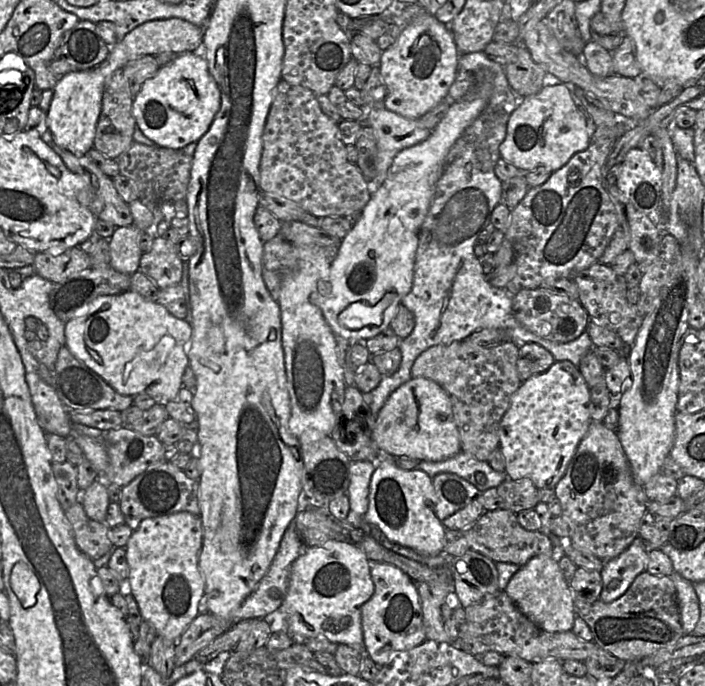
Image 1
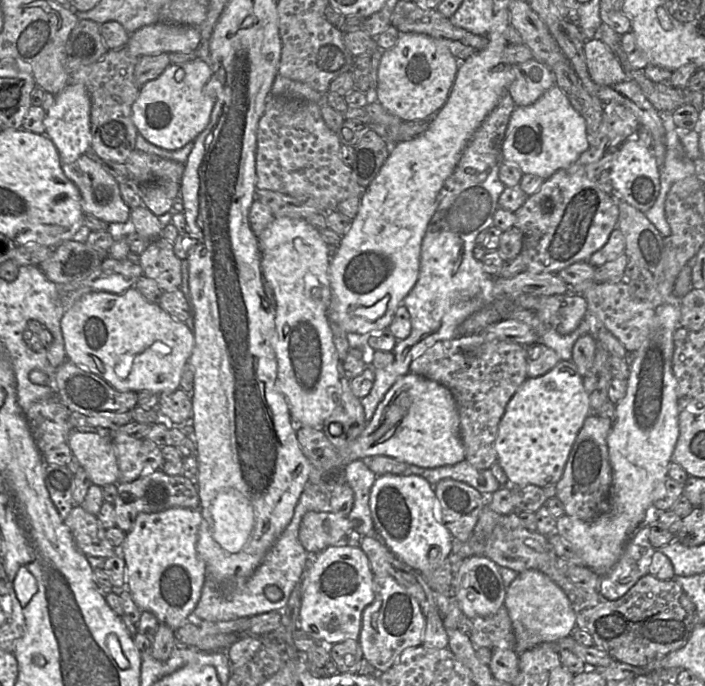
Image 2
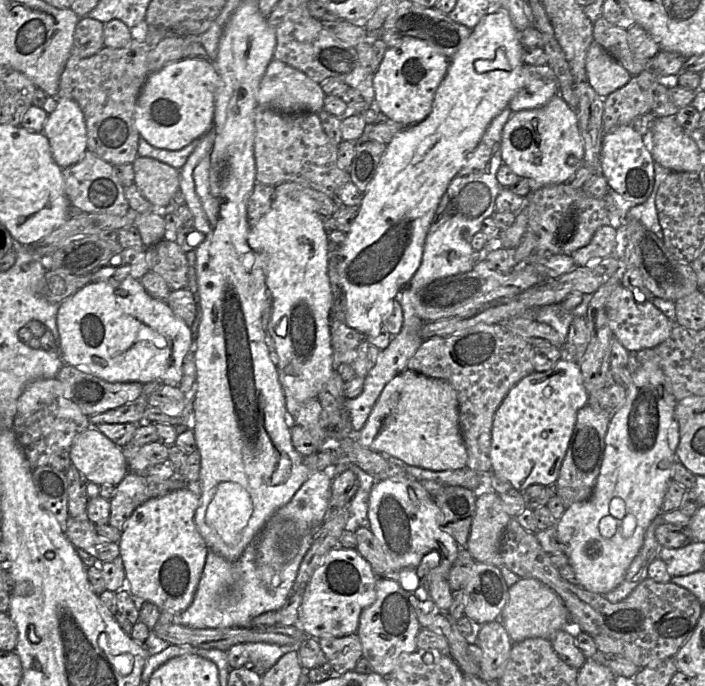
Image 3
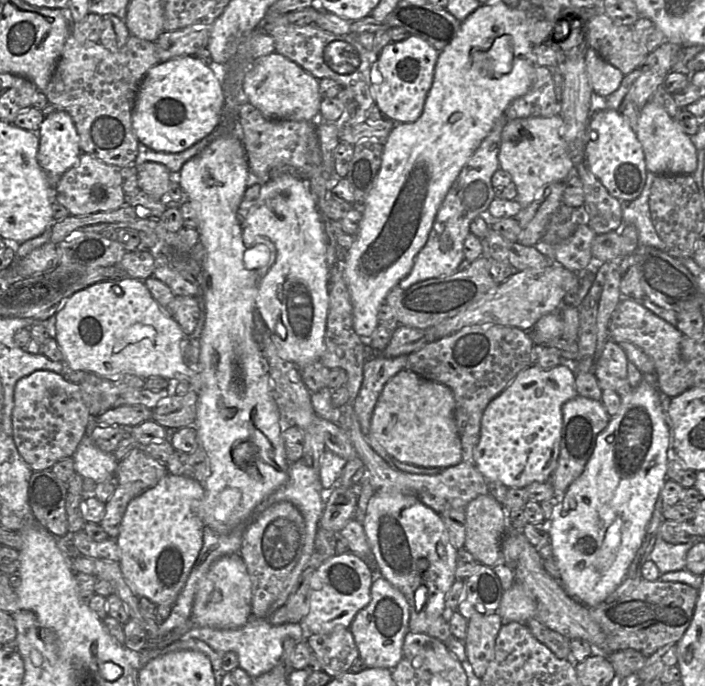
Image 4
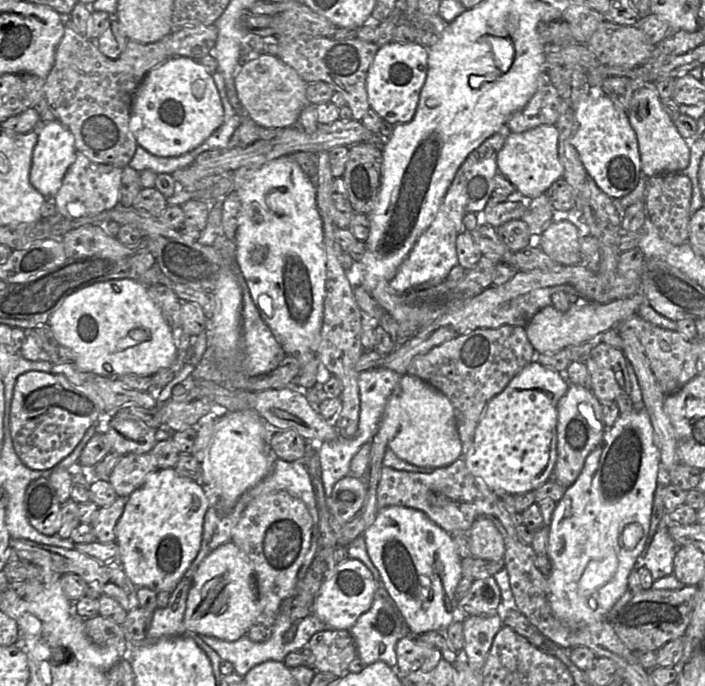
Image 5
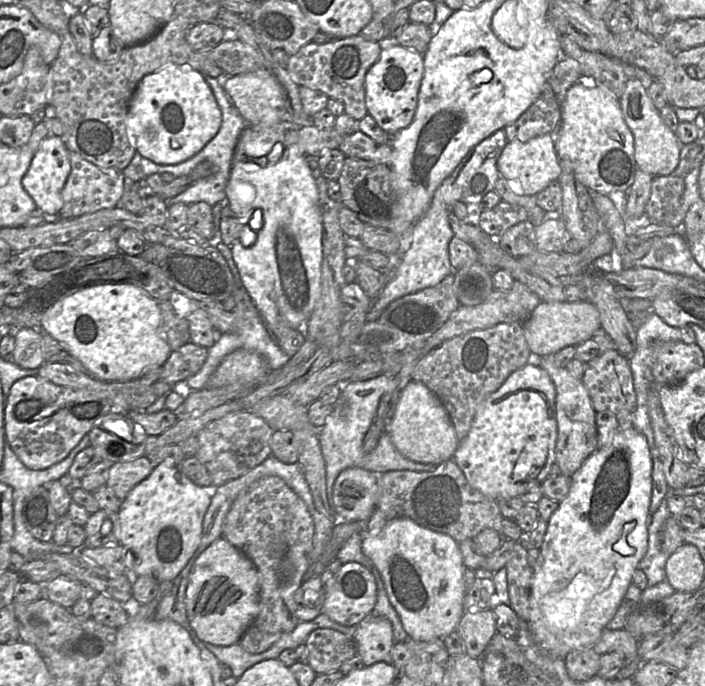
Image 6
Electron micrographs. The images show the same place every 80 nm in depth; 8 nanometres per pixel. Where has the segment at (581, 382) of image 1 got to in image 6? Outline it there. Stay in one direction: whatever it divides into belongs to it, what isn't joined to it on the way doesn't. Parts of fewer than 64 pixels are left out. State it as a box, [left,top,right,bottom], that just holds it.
[453,363,557,499]

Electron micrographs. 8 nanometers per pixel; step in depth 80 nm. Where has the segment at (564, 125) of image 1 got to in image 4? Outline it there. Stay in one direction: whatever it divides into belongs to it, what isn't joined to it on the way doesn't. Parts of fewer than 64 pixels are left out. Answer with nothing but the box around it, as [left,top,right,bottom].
[499,114,575,207]

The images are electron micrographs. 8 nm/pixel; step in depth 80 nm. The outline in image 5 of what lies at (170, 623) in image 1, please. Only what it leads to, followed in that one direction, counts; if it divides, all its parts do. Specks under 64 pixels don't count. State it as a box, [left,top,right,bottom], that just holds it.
[115,468,210,593]

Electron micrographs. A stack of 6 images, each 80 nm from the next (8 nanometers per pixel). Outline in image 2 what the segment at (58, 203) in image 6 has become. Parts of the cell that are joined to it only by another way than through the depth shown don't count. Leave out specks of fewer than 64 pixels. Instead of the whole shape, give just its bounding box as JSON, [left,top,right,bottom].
[44,83,91,165]

